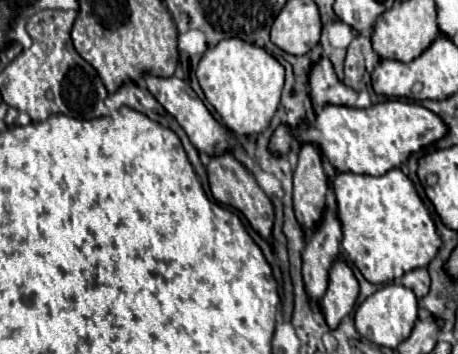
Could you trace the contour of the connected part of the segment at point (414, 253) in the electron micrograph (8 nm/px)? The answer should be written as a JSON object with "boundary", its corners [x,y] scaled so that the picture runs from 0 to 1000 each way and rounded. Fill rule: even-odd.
{"boundary":[[[856,475],[834,497],[742,486],[729,503],[725,531],[751,655],[747,701],[803,797],[860,797],[904,757],[934,751],[952,723],[965,678],[956,678],[948,621],[904,520],[873,475]]]}

